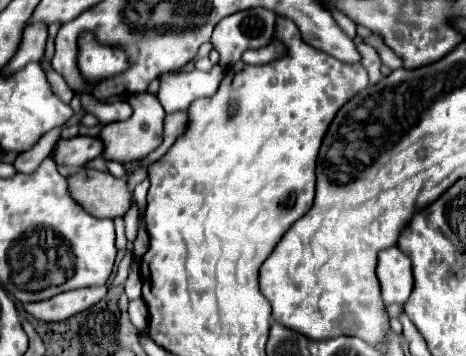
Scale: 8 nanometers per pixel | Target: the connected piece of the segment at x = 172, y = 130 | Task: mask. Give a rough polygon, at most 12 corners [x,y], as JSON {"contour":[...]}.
{"contour":[[187,112],[165,118],[165,140],[149,156],[123,164],[131,176],[137,166],[149,170],[187,130]]}

